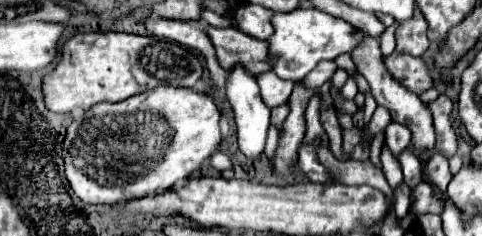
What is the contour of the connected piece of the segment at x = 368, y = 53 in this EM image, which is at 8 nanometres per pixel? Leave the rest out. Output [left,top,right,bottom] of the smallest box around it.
[352,32,436,160]

